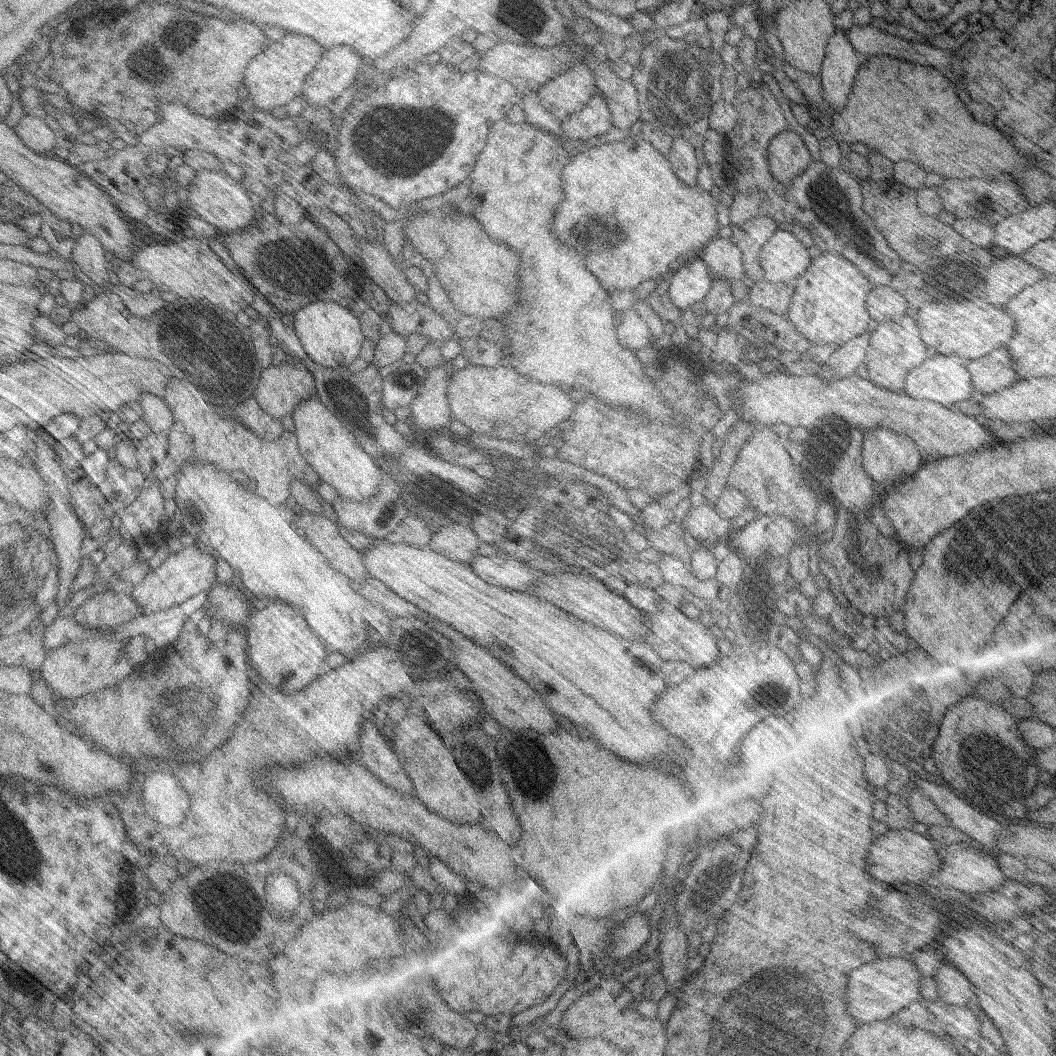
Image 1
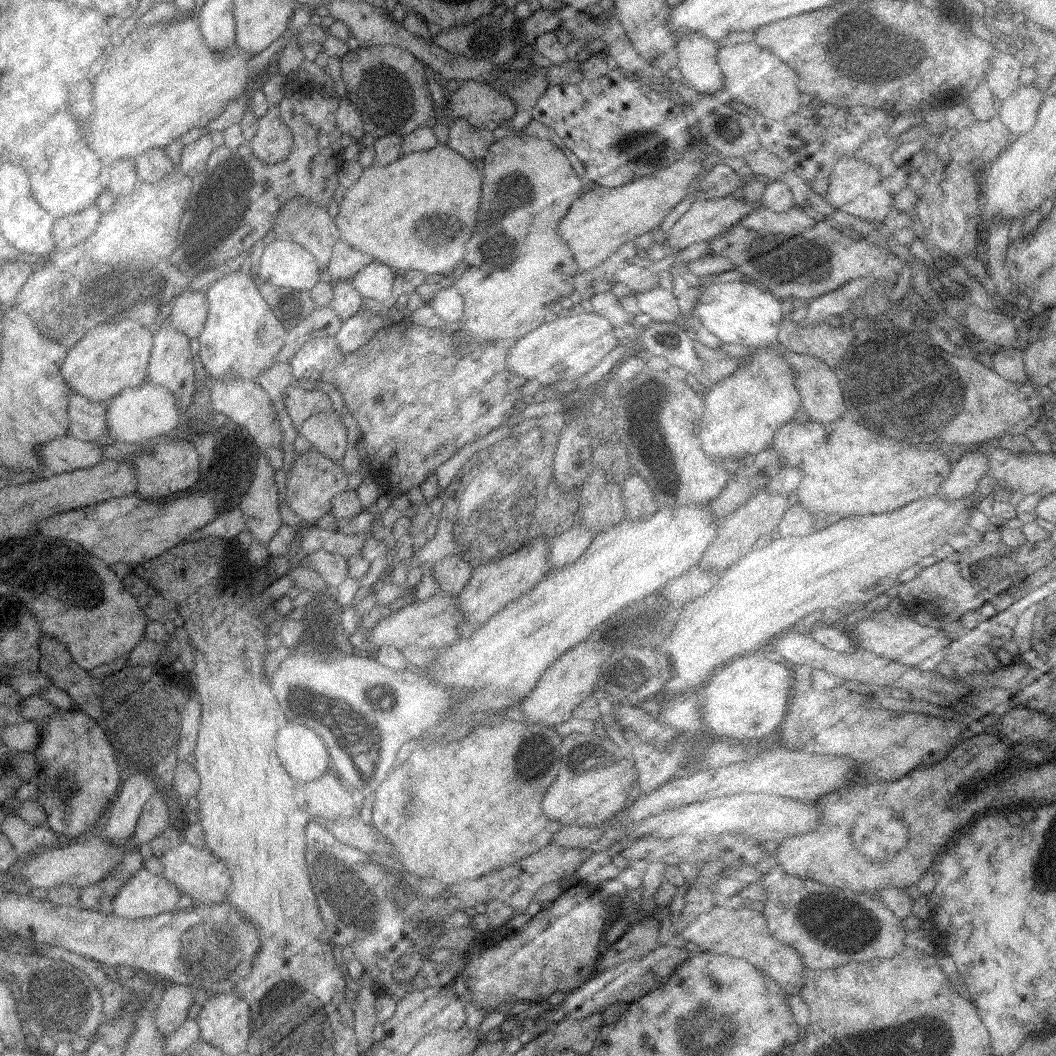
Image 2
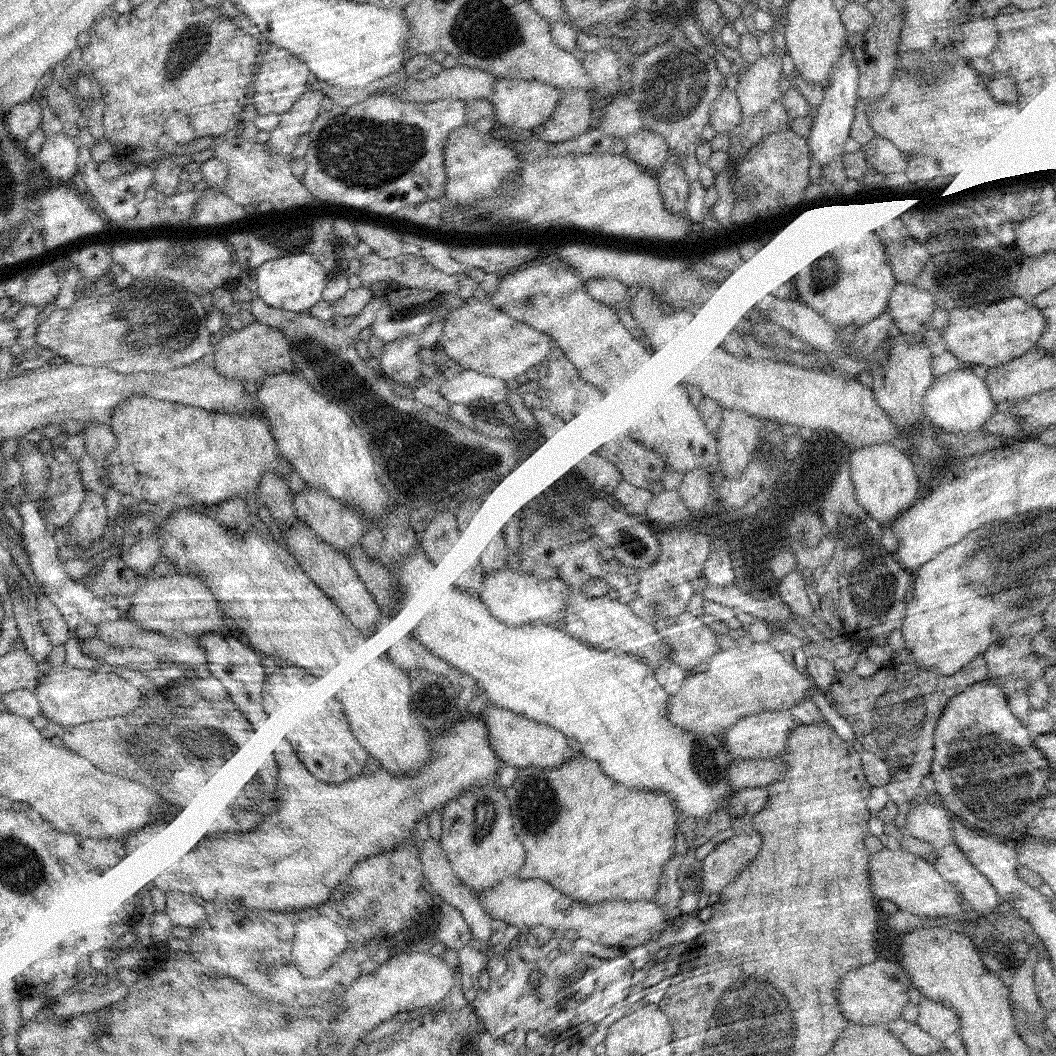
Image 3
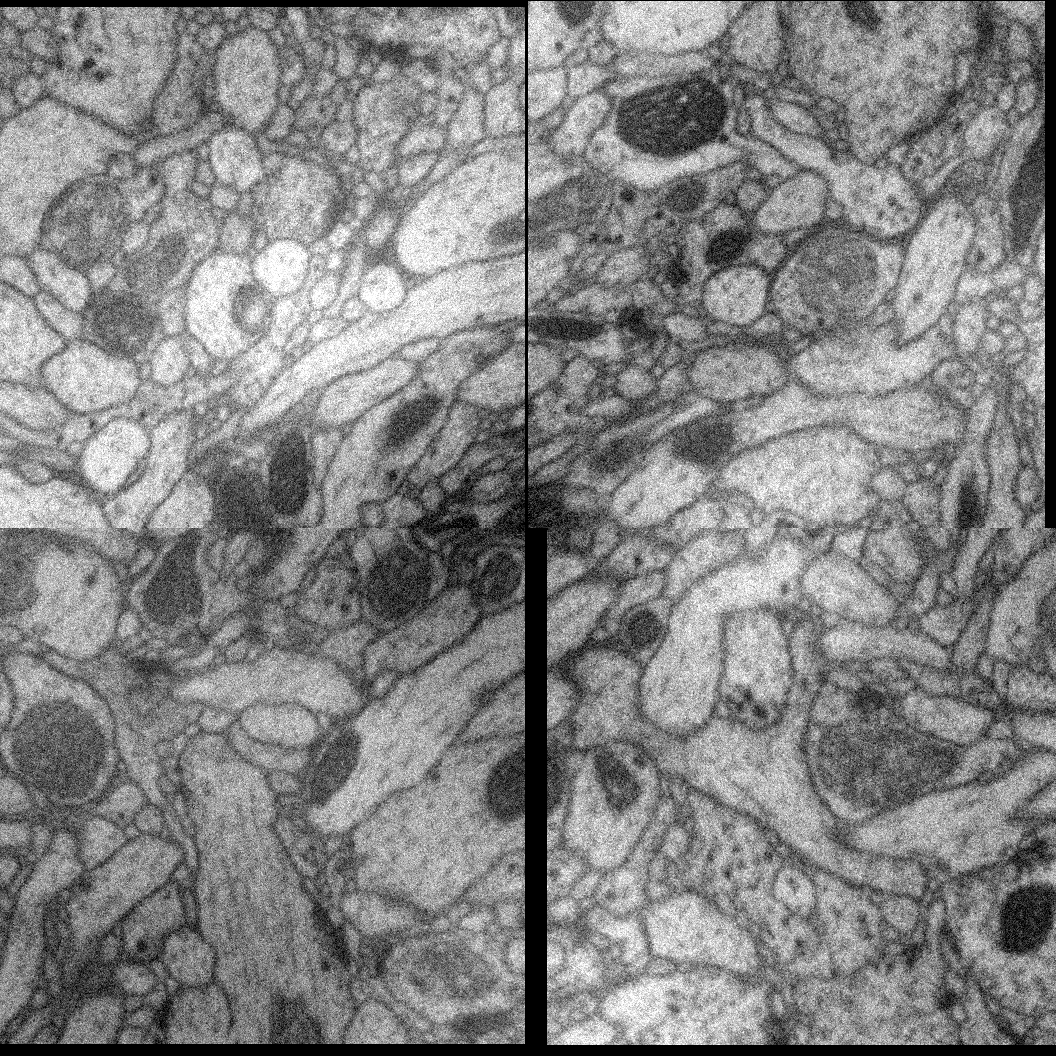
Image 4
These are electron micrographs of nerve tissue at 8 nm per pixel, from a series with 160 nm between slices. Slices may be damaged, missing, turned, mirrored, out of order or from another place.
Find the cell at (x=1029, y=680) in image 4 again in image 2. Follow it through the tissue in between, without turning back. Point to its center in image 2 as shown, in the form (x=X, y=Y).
(x=1038, y=691)

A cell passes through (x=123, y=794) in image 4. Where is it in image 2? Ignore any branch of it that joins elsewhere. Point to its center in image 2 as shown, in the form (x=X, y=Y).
(x=156, y=814)

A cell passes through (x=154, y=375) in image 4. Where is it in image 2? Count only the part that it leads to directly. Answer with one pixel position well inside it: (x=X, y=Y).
(x=190, y=311)

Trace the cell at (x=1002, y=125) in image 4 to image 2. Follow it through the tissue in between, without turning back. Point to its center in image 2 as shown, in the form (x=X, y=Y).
(x=1020, y=112)

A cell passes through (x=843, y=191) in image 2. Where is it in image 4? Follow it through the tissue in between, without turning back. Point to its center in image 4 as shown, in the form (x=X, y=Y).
(x=798, y=202)

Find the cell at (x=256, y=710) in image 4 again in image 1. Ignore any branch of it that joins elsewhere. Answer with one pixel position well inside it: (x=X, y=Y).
(x=771, y=744)

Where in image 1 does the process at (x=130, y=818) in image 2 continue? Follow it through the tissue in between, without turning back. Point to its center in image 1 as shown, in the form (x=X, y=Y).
(x=960, y=815)

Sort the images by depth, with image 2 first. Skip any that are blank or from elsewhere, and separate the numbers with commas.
2, 1, 3, 4

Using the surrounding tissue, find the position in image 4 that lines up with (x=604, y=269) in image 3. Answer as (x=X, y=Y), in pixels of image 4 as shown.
(x=431, y=324)

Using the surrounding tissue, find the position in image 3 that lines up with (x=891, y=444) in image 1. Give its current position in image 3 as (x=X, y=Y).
(x=882, y=461)

